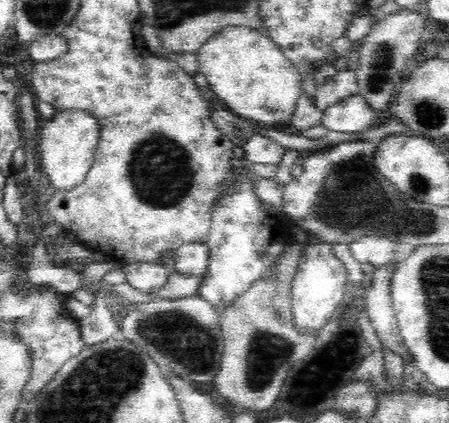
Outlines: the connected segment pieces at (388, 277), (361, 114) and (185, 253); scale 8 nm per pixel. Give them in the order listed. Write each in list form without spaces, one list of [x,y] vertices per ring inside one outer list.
[[[396,260],[376,267],[373,274],[367,278],[362,292],[367,299],[367,314],[379,340],[383,340],[382,344],[385,342],[403,358],[399,345],[403,340],[397,329],[397,320],[392,308],[392,276],[398,264],[400,261]]]
[[[359,93],[324,108],[321,124],[334,132],[364,132],[371,128],[375,111]]]
[[[188,243],[174,251],[172,271],[182,276],[202,278],[208,266],[208,247],[205,243]]]

